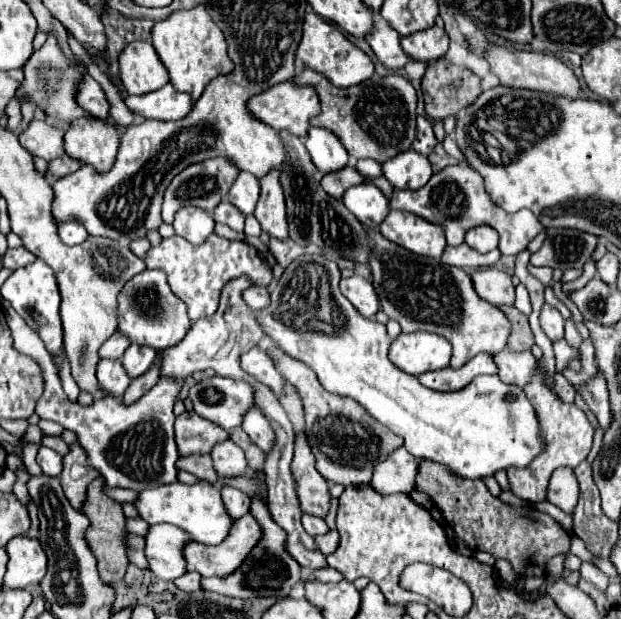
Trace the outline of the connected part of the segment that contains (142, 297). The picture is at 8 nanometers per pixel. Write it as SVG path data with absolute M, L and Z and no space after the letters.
M144 270L136 274L120 292L118 330L132 340L132 344L146 344L154 350L176 346L190 328L186 304L170 290L164 270Z

